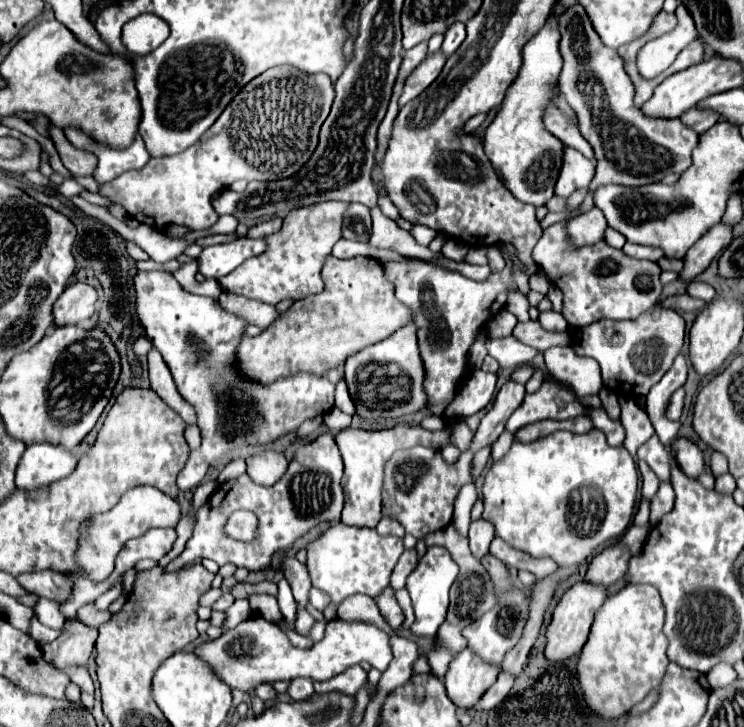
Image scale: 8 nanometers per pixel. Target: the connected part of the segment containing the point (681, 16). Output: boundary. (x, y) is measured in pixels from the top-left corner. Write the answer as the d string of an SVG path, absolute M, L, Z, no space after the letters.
M678 6L676 16L678 16L678 26L670 34L664 34L656 42L654 40L648 42L638 52L638 70L644 78L654 78L660 72L664 72L676 60L676 56L692 40L698 38L696 28L694 28L694 20L684 6Z

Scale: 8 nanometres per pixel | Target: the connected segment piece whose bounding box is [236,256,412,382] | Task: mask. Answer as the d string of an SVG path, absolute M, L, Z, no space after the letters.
M330 256L322 268L322 276L326 284L324 292L294 302L262 334L242 338L236 354L240 370L248 378L274 382L298 370L324 374L330 368L338 368L350 354L388 338L394 330L410 322L412 314L396 300L382 262L368 256L350 260Z

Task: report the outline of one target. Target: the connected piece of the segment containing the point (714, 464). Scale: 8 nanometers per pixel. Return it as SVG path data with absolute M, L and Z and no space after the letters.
M714 452L712 458L710 458L710 468L712 468L714 476L720 476L720 474L728 472L728 460L726 460L726 456L720 454L720 452Z

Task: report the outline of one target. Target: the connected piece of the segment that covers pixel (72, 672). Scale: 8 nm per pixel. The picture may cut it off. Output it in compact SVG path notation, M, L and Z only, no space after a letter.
M68 668L68 670L64 670L68 676L70 676L70 680L74 682L74 684L78 684L80 686L80 690L82 692L88 692L88 694L94 694L94 684L92 684L92 678L90 678L90 674L84 670L84 668Z

